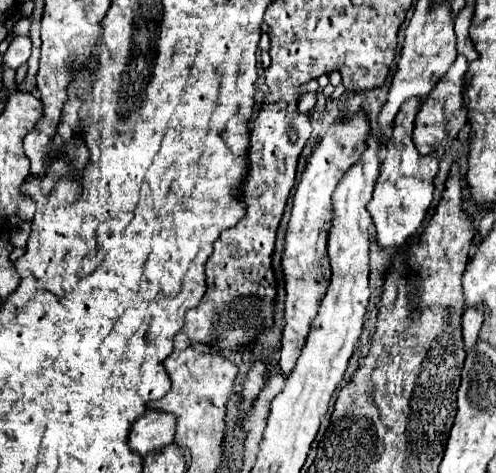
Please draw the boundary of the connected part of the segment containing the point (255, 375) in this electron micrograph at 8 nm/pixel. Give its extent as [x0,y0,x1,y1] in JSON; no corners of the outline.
[241,362,265,418]

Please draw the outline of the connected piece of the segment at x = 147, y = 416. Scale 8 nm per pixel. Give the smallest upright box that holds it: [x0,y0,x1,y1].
[129,410,173,456]

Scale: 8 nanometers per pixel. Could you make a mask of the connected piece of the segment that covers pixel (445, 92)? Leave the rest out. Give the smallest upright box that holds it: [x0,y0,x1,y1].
[413,6,479,156]

